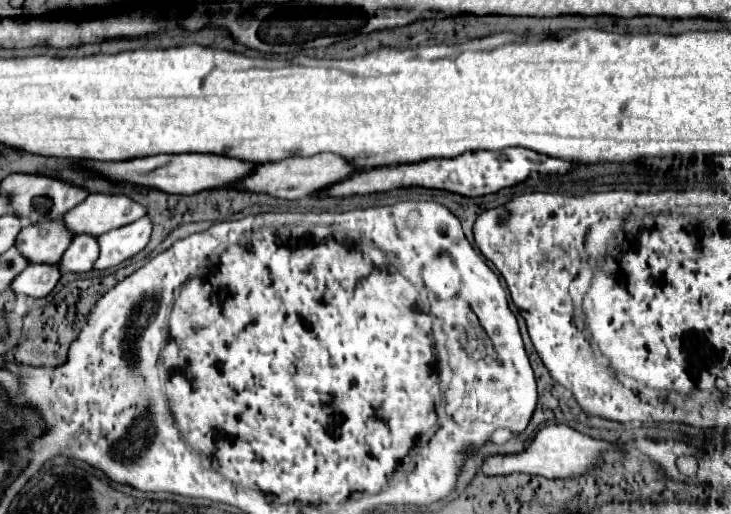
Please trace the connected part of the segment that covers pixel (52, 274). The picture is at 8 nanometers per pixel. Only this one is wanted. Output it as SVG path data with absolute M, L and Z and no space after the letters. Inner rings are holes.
M31 264L11 282L11 290L15 294L23 294L31 298L45 298L55 288L59 278L61 274L57 266Z

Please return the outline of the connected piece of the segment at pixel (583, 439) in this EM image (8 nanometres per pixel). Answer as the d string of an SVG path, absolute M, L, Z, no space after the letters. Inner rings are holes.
M549 424L541 428L531 444L517 454L495 454L487 456L481 464L481 472L485 476L505 476L513 472L525 472L525 474L539 474L545 478L567 478L567 476L581 476L591 466L597 464L603 452L609 450L609 444L603 440L595 440L587 434L577 432L575 428L567 424Z

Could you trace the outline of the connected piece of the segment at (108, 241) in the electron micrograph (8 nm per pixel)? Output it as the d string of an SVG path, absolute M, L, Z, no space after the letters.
M147 216L139 218L125 228L115 228L97 238L99 242L99 258L95 260L95 270L107 270L125 262L127 258L141 252L151 236L151 220Z

